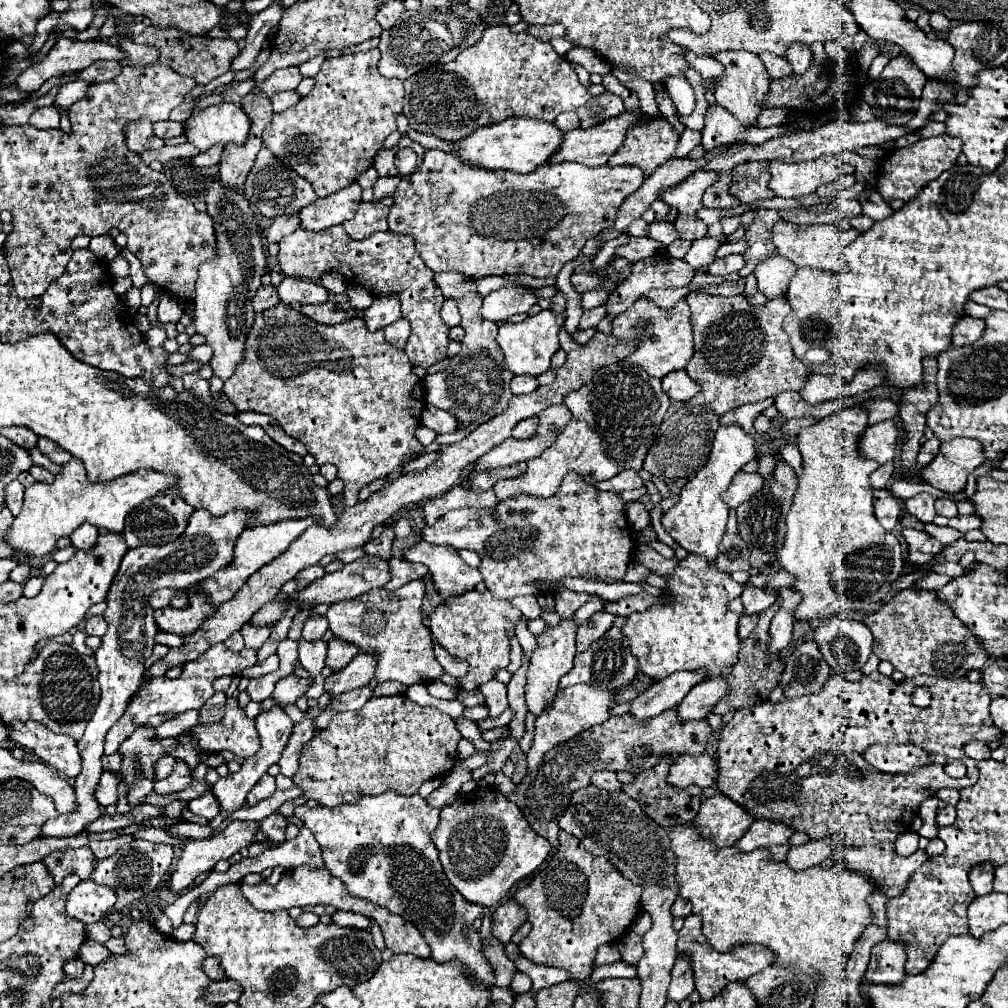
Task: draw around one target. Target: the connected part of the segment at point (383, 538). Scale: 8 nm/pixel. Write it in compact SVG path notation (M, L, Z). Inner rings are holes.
M384 527L382 535L380 535L378 539L368 541L368 543L364 545L364 551L366 551L366 553L376 553L376 555L380 555L382 559L390 559L390 557L392 557L392 553L390 553L392 539L394 539L394 529L392 529L392 527Z

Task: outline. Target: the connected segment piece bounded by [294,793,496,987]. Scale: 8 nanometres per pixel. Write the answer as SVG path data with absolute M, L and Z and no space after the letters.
M380 793L380 795L364 795L352 805L342 803L336 807L316 807L316 809L298 805L294 811L296 811L294 817L302 819L304 825L314 833L316 841L320 843L326 869L330 869L330 873L346 885L352 897L366 899L410 921L414 927L418 927L418 931L430 945L432 959L438 963L460 961L464 969L472 971L470 981L474 987L488 987L490 983L496 983L496 971L492 969L490 961L484 957L482 937L472 927L474 919L482 917L484 907L464 901L462 895L450 885L446 873L442 871L438 849L430 839L432 829L438 825L440 809L426 805L426 801L418 793L410 797L402 797L398 793Z

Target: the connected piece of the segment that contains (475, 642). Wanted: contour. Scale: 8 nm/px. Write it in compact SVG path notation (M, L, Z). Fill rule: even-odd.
M476 589L466 591L464 595L446 599L430 615L430 631L434 639L448 651L470 663L470 673L458 679L460 687L466 691L478 689L482 683L490 681L498 669L504 669L510 663L510 635L522 619L522 611L510 601L494 599L488 591L478 593Z

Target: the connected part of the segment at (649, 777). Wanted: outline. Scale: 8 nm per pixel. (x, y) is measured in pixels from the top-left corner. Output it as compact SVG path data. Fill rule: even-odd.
M666 755L660 759L660 763L640 775L636 775L636 781L630 783L630 785L624 785L624 793L628 793L632 799L636 799L642 807L642 811L652 817L658 825L662 825L664 829L670 829L670 827L676 827L676 825L684 825L684 823L690 823L698 809L700 809L700 803L702 803L702 789L700 787L684 787L684 789L676 789L672 787L666 777L668 777L668 771L674 763L674 759L678 759L678 755Z

